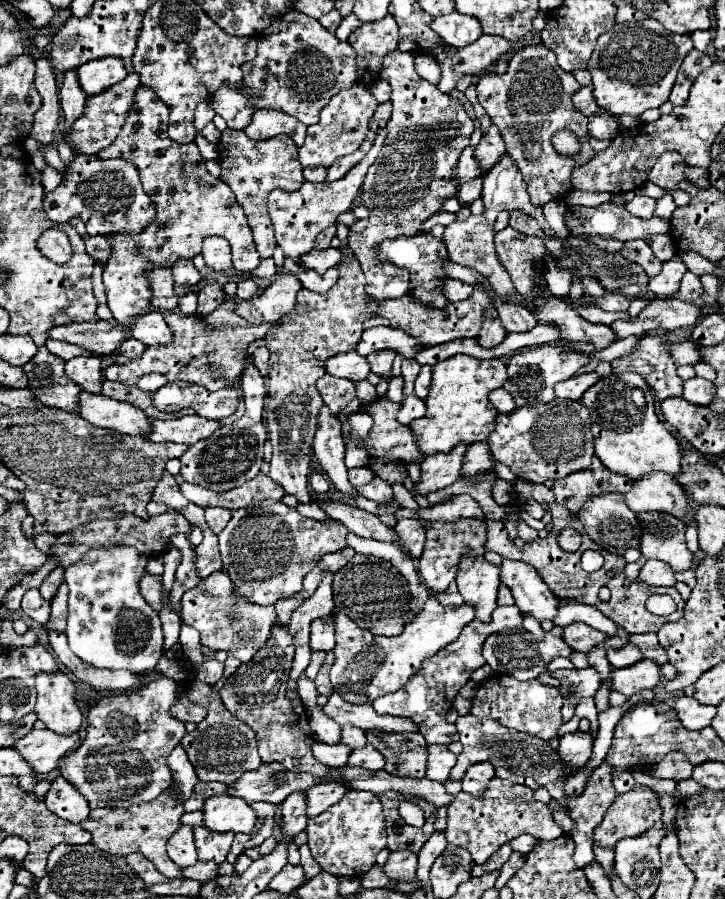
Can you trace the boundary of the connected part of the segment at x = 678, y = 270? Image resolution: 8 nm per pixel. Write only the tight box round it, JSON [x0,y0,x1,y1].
[649,257,687,297]

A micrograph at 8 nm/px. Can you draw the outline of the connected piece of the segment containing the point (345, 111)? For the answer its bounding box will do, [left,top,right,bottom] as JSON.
[299,83,379,167]

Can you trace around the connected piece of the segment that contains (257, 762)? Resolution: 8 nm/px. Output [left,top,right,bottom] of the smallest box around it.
[181,699,261,783]

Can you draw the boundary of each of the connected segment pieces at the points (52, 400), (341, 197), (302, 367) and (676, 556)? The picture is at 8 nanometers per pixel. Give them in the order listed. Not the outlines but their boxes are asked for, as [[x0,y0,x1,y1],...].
[[23,347,81,411],[267,133,387,261],[265,255,375,503],[637,511,693,571]]

